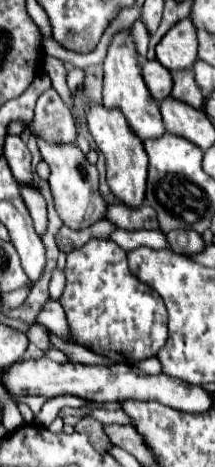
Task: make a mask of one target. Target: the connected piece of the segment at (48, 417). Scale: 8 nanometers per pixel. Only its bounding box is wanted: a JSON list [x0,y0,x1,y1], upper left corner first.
[35,397,87,427]

